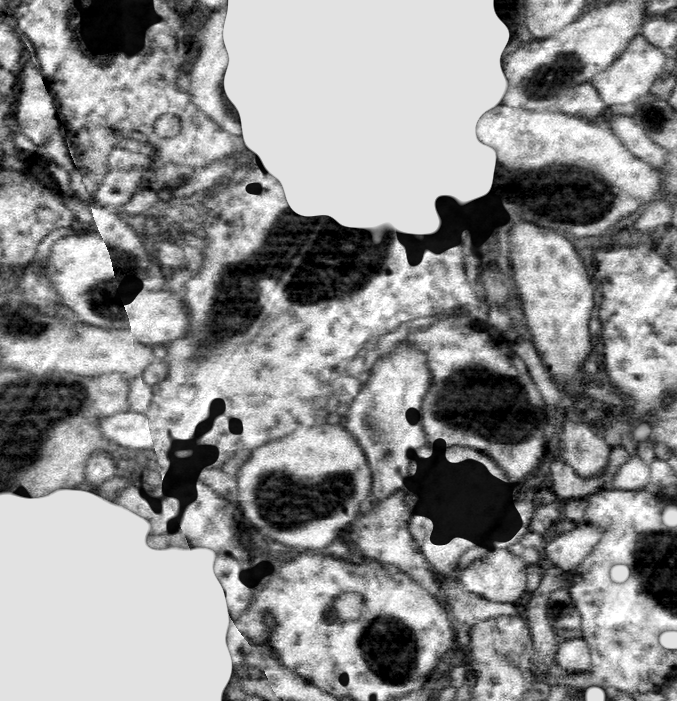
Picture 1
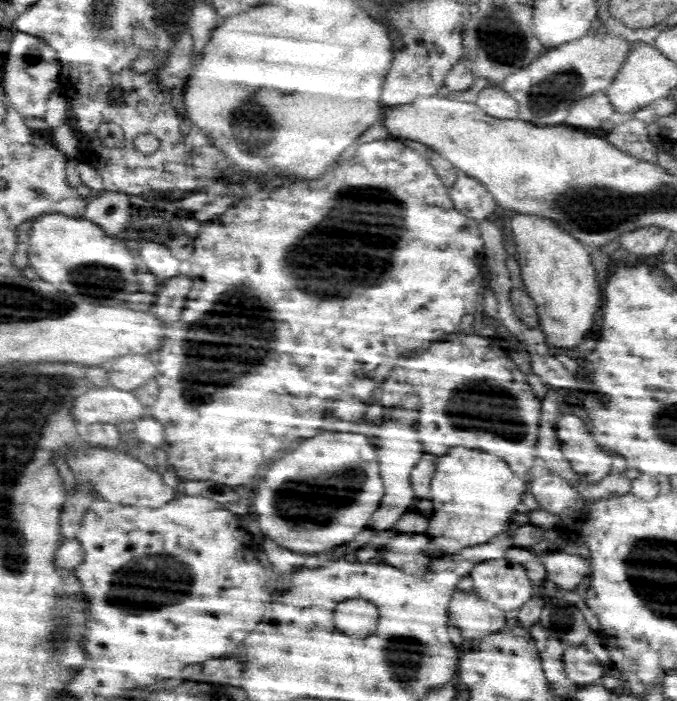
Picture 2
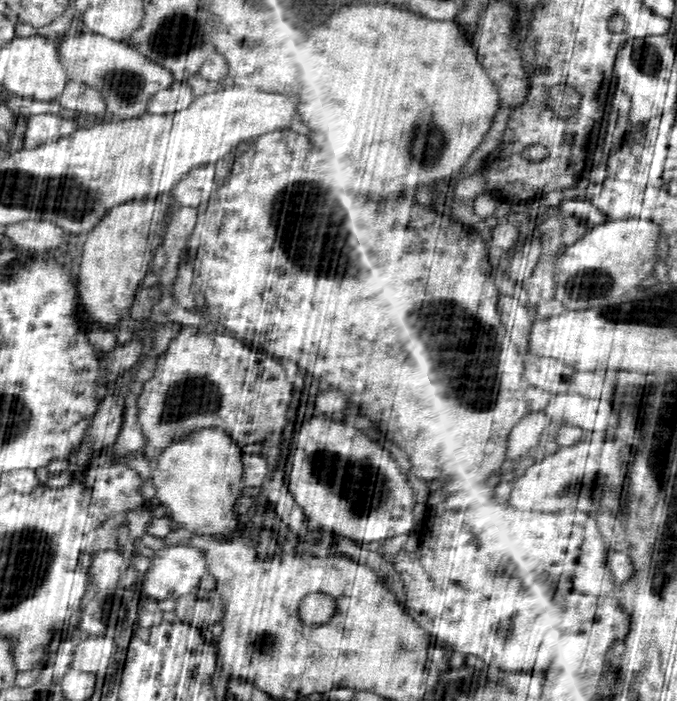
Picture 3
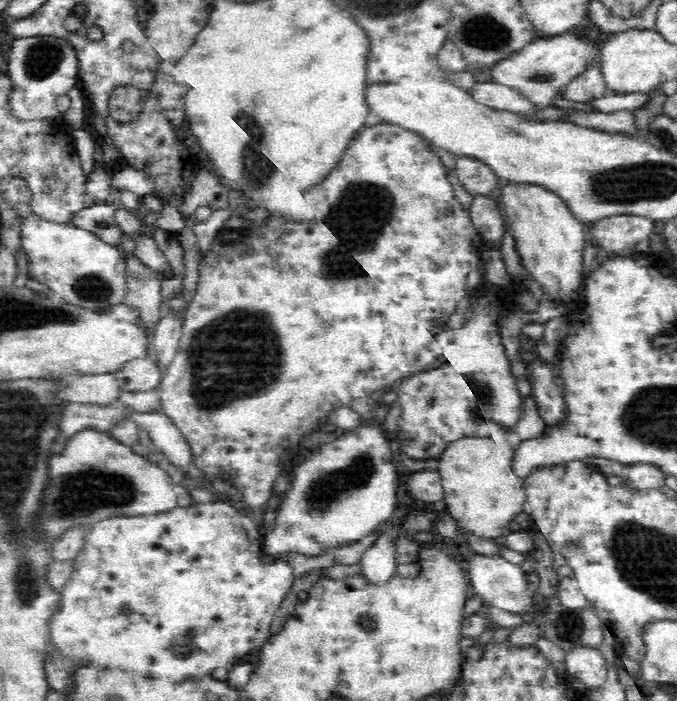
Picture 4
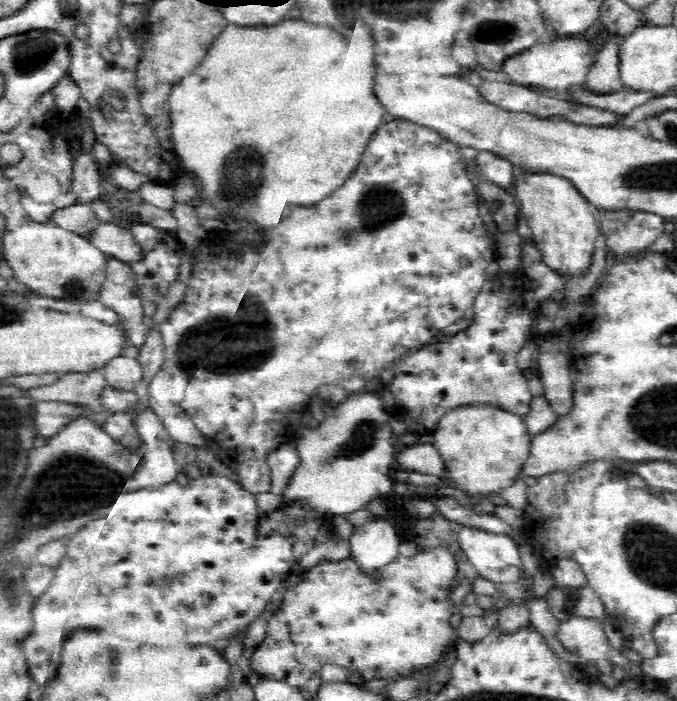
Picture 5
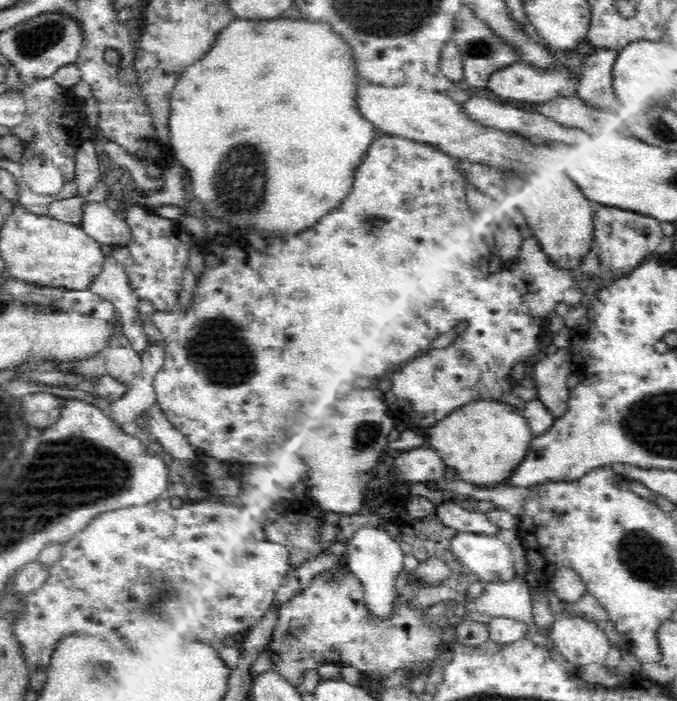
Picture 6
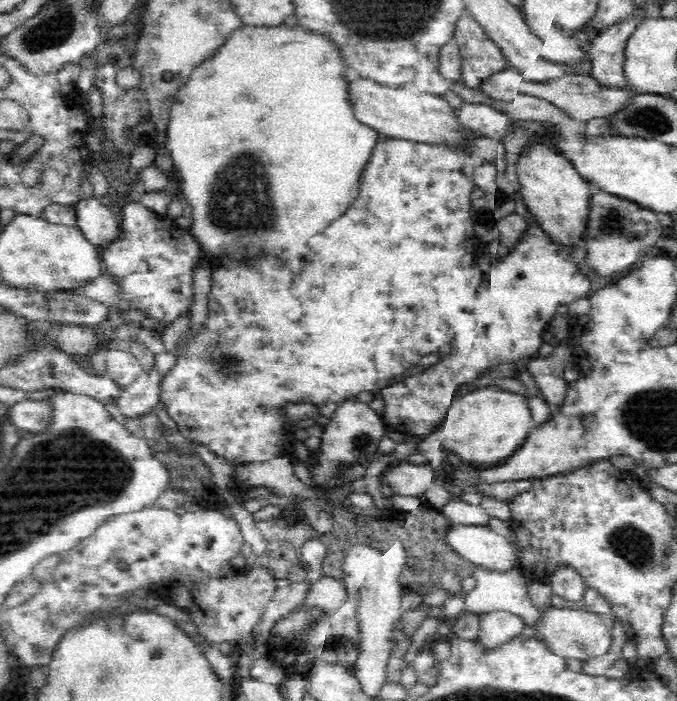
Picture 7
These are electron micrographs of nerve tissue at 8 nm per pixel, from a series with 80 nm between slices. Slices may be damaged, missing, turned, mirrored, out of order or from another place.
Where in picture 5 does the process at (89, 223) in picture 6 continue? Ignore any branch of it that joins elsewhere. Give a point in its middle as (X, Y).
(116, 242)

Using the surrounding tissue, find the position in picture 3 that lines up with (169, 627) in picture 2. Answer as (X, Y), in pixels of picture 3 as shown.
(504, 621)

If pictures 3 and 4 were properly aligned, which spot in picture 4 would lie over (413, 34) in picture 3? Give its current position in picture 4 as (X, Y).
(258, 17)

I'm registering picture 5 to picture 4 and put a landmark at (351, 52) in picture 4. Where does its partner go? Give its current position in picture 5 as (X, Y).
(365, 51)

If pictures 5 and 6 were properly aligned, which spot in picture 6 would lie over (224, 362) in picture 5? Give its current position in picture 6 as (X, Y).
(213, 380)

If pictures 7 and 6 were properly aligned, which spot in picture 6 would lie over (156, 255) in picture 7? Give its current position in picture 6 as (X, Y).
(155, 250)

